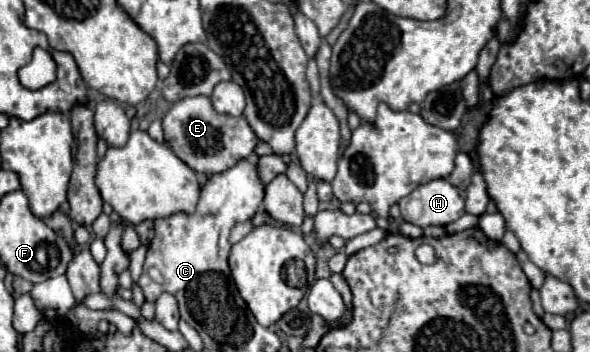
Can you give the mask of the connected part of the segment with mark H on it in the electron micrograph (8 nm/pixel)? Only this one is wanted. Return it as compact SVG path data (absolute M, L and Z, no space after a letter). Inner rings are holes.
M434 180L434 182L428 182L428 184L422 184L418 186L412 194L408 194L406 198L402 198L398 202L400 206L400 212L402 212L402 218L424 228L424 226L446 226L454 220L458 220L462 214L464 214L464 198L466 198L466 192L452 186L450 182L446 180ZM408 202L418 202L418 206L408 206Z

